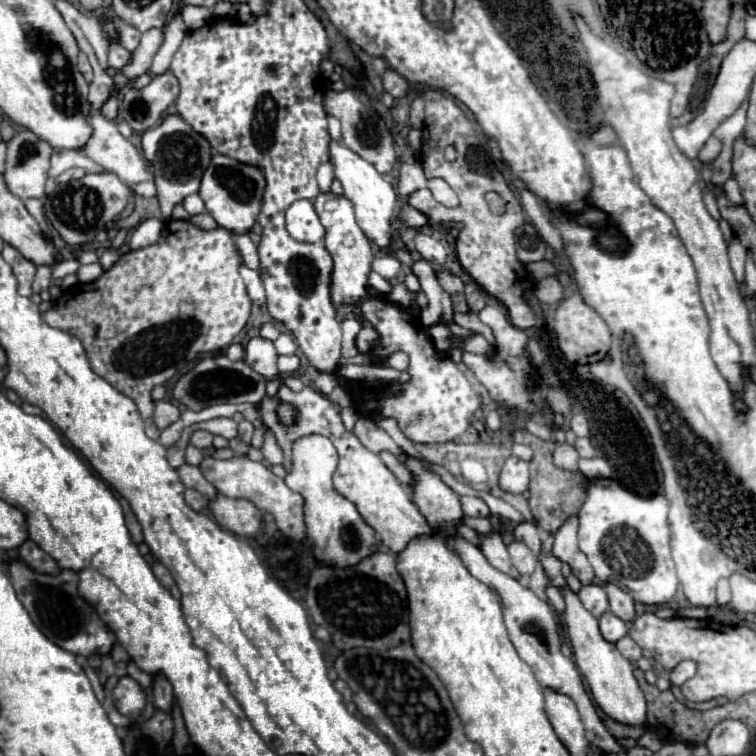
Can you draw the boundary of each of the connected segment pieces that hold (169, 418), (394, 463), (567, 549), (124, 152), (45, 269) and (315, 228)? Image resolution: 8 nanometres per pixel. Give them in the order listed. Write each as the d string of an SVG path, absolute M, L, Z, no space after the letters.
M159 400L155 402L155 414L153 414L153 420L157 424L159 430L167 428L169 424L173 424L175 420L179 420L179 408L167 400Z
M381 452L379 454L379 458L385 462L385 466L397 476L397 480L401 482L401 486L403 488L407 488L407 490L411 490L413 486L415 486L415 480L413 480L413 474L391 454L391 452Z
M575 514L563 522L563 526L555 532L553 554L559 560L571 564L571 568L577 574L577 578L581 580L581 584L591 584L595 574L593 574L593 568L591 568L587 556L577 546L577 524L579 524L579 518Z
M93 112L89 116L89 124L93 126L93 136L83 148L85 156L101 164L105 170L115 172L129 184L155 182L143 152L133 142L123 138L113 122L105 120L99 112Z
M37 266L37 274L33 280L33 290L41 292L41 290L49 290L53 286L51 282L51 266Z
M297 200L287 210L287 230L299 242L323 240L323 224L315 214L313 200Z

